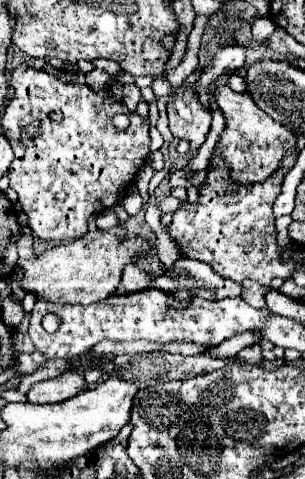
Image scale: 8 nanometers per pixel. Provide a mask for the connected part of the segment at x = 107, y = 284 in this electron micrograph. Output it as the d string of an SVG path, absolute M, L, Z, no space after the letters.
M93 217L89 218L87 235L83 235L81 239L55 245L41 255L33 253L33 243L32 232L25 227L19 237L19 267L23 269L21 287L25 291L33 291L39 299L47 299L53 303L89 305L107 299L109 295L115 293L123 269L127 265L137 263L139 259L145 259L151 253L149 239L145 237L117 239L117 235L101 231Z

